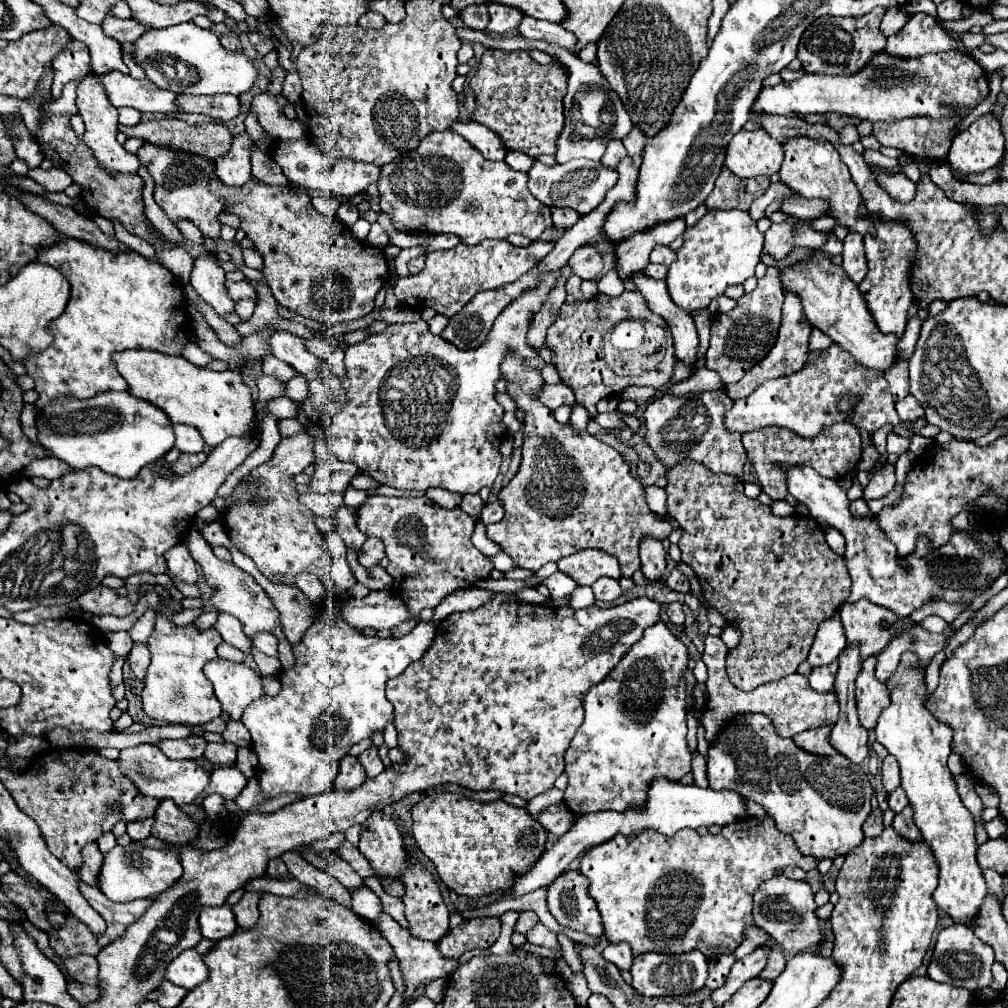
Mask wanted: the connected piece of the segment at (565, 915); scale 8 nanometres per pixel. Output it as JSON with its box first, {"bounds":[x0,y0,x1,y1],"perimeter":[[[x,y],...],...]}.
{"bounds":[548,871,602,937],"perimeter":[[[578,871],[562,873],[548,885],[548,909],[560,925],[602,937],[602,921],[588,895],[588,885],[588,879]]]}

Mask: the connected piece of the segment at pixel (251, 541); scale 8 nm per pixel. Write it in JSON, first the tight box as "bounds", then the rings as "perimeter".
{"bounds":[222,431,330,585],"perimeter":[[[306,431],[282,439],[272,459],[252,469],[250,475],[242,479],[246,487],[256,485],[254,497],[248,501],[238,501],[236,491],[226,497],[230,507],[226,507],[222,515],[222,523],[228,531],[228,537],[240,553],[248,555],[256,567],[278,585],[296,585],[296,575],[300,573],[314,573],[322,579],[330,567],[324,533],[314,523],[316,515],[304,503],[300,503],[294,481],[294,477],[314,461],[312,447],[314,443]]]}

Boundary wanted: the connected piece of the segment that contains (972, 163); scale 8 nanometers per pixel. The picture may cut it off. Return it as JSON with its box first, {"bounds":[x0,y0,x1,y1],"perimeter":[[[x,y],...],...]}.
{"bounds":[948,113,1004,177],"perimeter":[[[988,113],[952,139],[948,163],[960,177],[966,177],[970,173],[984,173],[986,169],[998,165],[1002,155],[1004,137],[1000,123],[992,113]]]}

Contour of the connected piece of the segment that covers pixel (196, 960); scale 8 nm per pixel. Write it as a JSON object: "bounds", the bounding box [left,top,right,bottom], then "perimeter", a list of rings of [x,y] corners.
{"bounds":[166,949,208,991],"perimeter":[[[186,949],[168,965],[166,979],[190,991],[208,979],[208,967],[196,949]]]}

